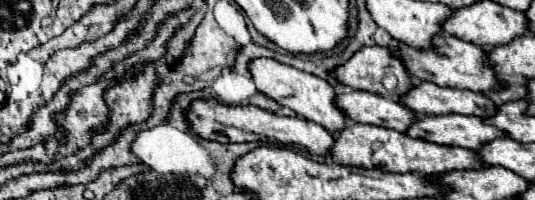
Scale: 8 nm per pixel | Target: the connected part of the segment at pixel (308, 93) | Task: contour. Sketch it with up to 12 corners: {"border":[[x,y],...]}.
{"border":[[270,58],[250,62],[256,88],[332,134],[348,118],[328,80]]}

